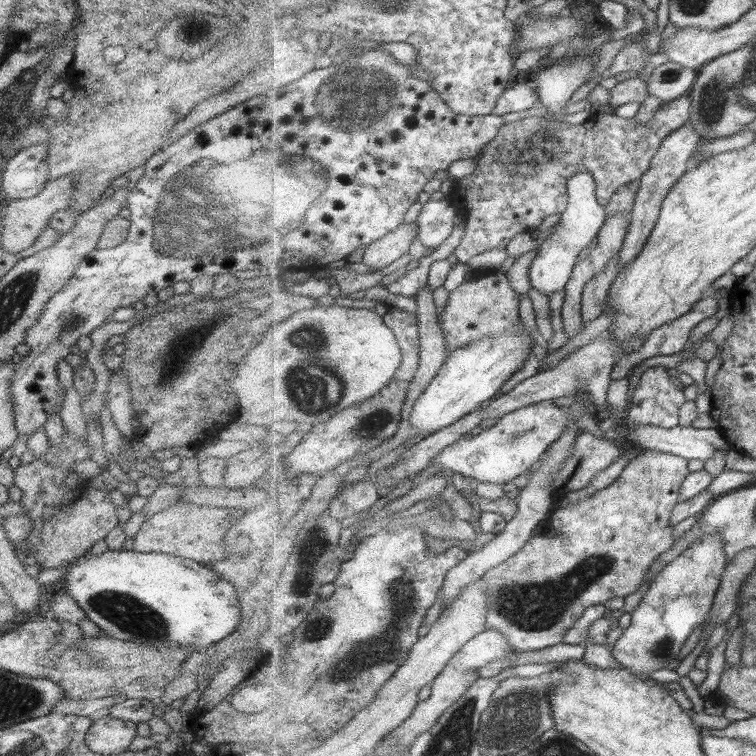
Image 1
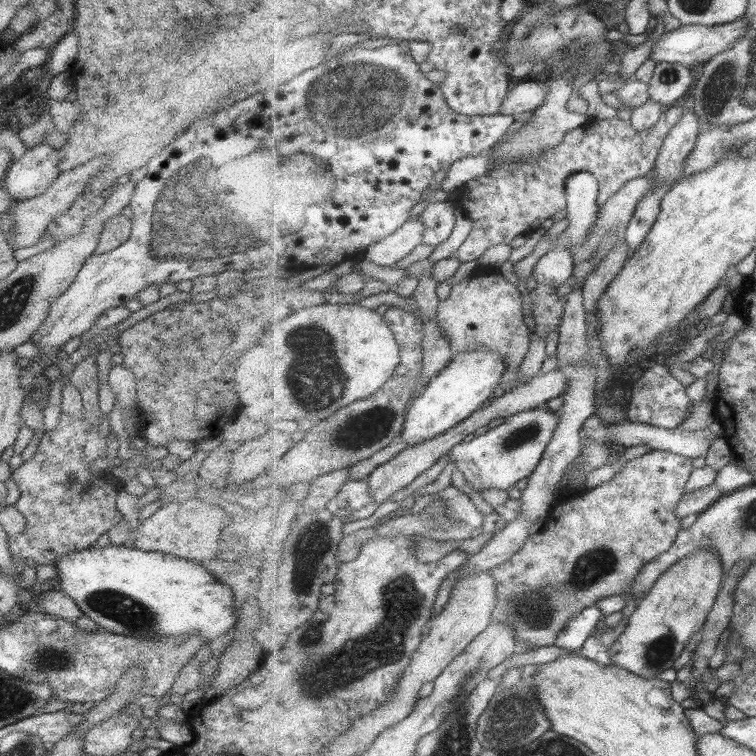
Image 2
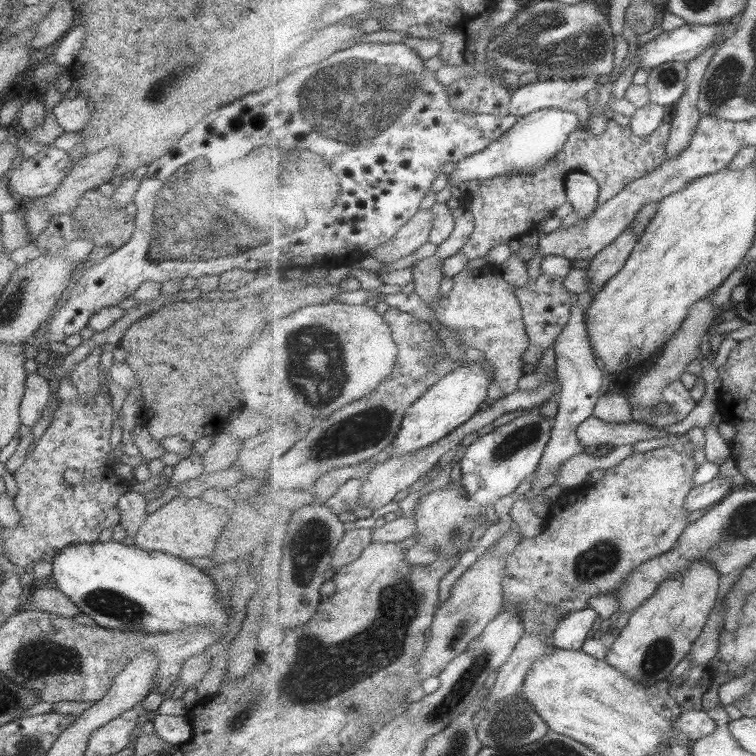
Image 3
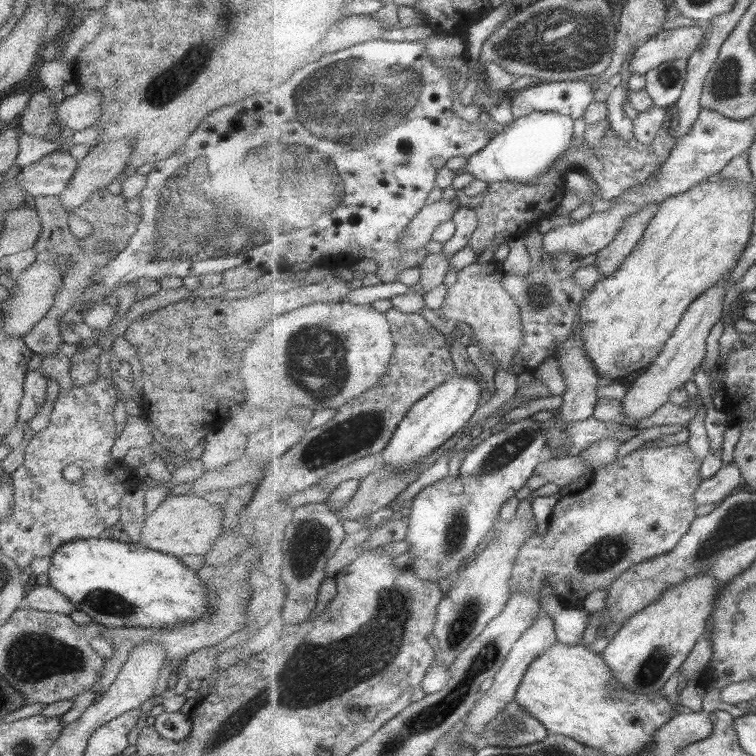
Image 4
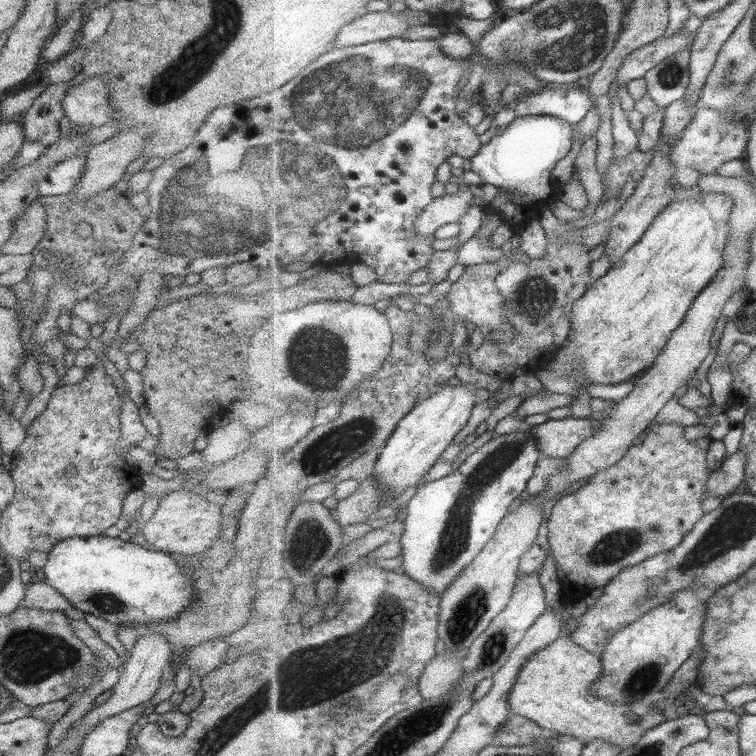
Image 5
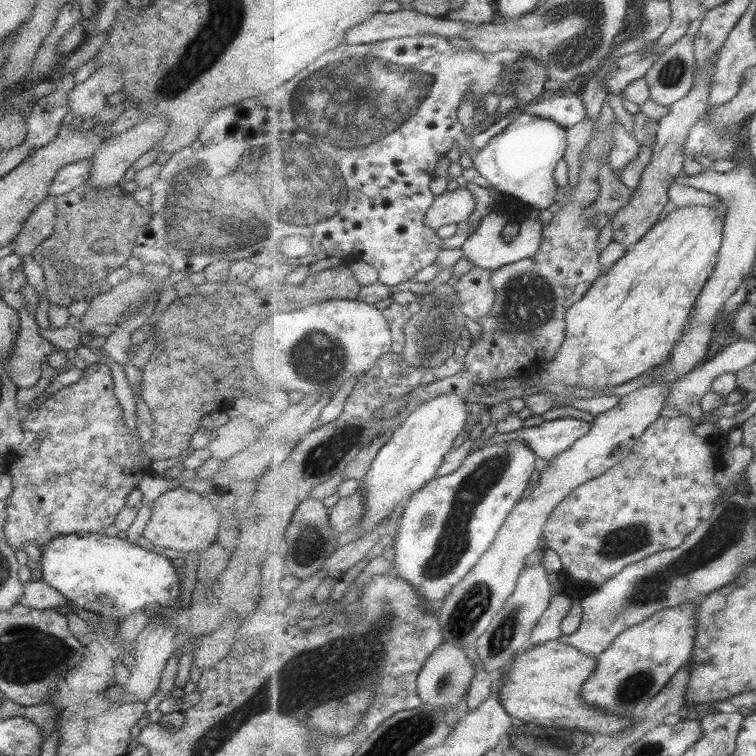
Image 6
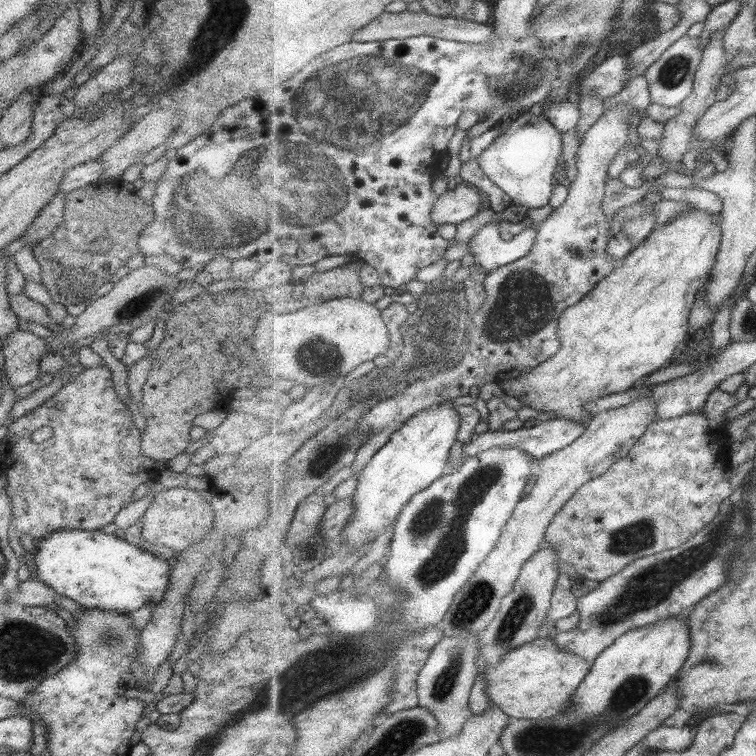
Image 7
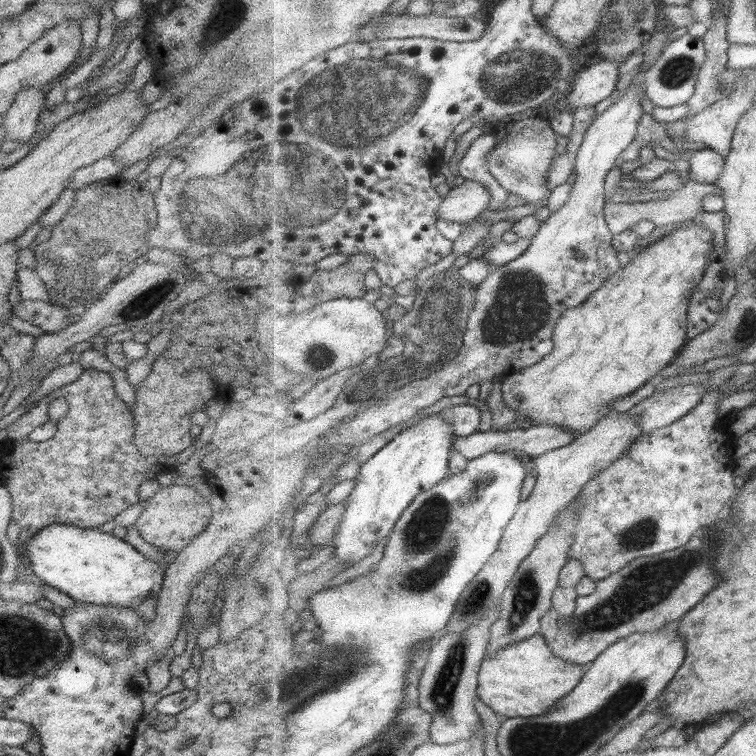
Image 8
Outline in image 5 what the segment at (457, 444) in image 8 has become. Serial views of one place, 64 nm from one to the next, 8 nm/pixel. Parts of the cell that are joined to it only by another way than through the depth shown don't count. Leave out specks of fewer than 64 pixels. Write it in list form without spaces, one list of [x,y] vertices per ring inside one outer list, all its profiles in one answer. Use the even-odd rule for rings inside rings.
[[[565,417],[533,425],[530,433],[536,438],[543,457],[561,459],[567,458],[581,442],[593,436],[601,427],[601,420]]]

